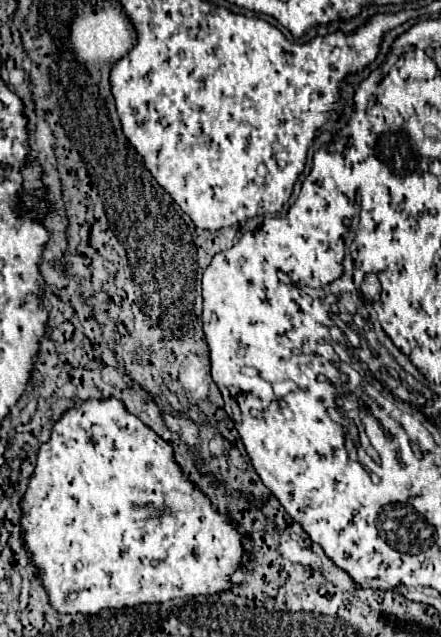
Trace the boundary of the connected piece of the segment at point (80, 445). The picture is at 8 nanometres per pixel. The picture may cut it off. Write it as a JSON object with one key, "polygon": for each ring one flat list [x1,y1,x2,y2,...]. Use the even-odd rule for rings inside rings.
{"polygon":[[109,398,109,400,87,400,83,402,83,406,69,410,55,426,51,432,51,438,47,444,41,446,39,456,37,456,37,466,35,472,29,480,29,488,27,494,21,502,23,508,23,518,21,518,21,526,25,530,23,542,25,548,31,554,31,562,41,570,41,578,43,578,43,586,49,594,49,602,53,604,53,608,57,608,59,612,65,614,97,614,105,608,133,608,139,606,143,602,165,602,171,598,183,598,183,596,197,596,197,594,215,594,221,590,227,590,231,586,231,576,233,572,239,568,241,564,241,550,243,550,243,538,237,534,237,530,231,528,229,520,211,510,209,500,195,490,195,486,191,482,187,482,183,478,181,468,173,462,173,448,169,442,161,440,159,436,155,436,153,430,149,430,147,426,141,424,139,418,135,418,133,414,129,414,123,406,123,402],[171,490,185,490,185,510,171,510,167,504,167,494],[75,592,77,598,73,602,67,602,67,596]]}

